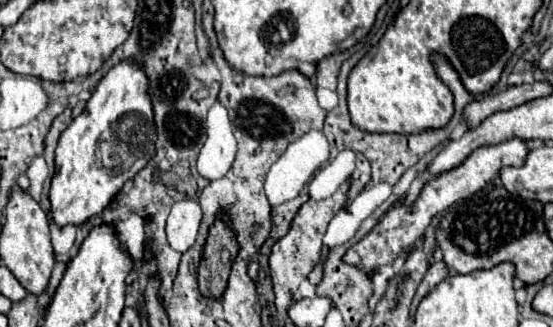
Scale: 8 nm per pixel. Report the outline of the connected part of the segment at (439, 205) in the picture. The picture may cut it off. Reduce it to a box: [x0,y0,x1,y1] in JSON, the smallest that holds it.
[345,139,529,273]

